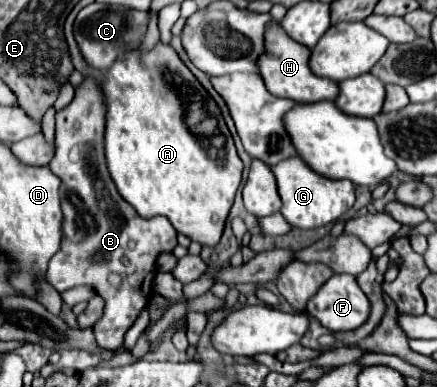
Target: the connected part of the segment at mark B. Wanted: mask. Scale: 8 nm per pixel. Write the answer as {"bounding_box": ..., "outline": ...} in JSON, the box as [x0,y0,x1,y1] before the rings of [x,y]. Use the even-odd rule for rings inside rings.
{"bounding_box":[48,79,176,351],"outline":[[[84,79],[84,83],[76,89],[72,103],[64,111],[56,113],[56,155],[50,161],[50,169],[62,179],[60,201],[64,213],[64,239],[60,251],[48,263],[48,283],[60,293],[76,285],[90,285],[98,295],[102,295],[106,301],[104,315],[92,331],[102,349],[116,351],[122,347],[124,333],[132,327],[140,309],[148,303],[156,275],[156,257],[176,247],[176,229],[166,217],[140,217],[136,209],[130,207],[116,191],[104,161],[104,103],[100,103],[100,89],[92,79]],[[112,277],[118,277],[118,283],[114,283]]]}

